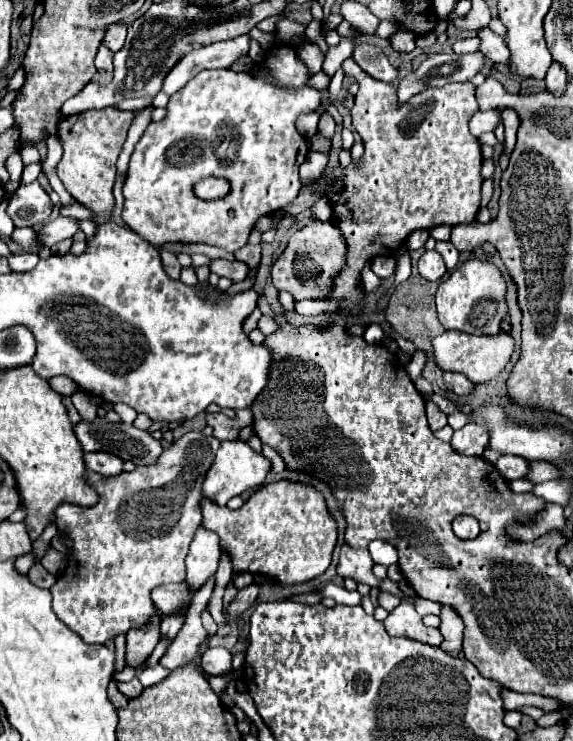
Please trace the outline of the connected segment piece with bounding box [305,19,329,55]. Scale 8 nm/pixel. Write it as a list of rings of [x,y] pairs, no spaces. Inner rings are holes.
[[[313,19],[310,22],[310,25],[307,26],[305,35],[307,39],[317,43],[320,49],[323,51],[324,55],[326,55],[329,46],[327,45],[324,36],[321,33],[321,21]]]

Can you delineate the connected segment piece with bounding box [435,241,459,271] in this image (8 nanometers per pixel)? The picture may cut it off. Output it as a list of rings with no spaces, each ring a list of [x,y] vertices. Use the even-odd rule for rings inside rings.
[[[437,241],[435,249],[441,253],[441,257],[445,259],[445,265],[447,265],[447,269],[451,271],[451,269],[457,265],[459,251],[457,251],[457,249],[453,247],[453,243],[449,243],[449,241]]]

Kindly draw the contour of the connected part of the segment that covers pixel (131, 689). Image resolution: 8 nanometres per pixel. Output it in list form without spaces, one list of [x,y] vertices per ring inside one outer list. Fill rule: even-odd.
[[[133,679],[133,681],[129,681],[129,683],[119,683],[119,691],[121,691],[123,695],[127,695],[129,699],[135,699],[135,697],[141,695],[143,685],[139,683],[139,679]]]

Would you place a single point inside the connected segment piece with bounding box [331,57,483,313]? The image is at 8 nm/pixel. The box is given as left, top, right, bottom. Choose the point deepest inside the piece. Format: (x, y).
(422, 168)

